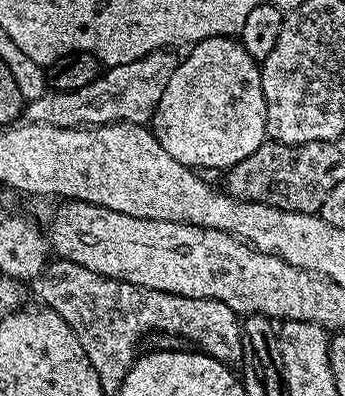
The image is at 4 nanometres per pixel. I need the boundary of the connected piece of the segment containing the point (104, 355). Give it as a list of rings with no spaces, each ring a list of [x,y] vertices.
[[[62,260],[48,261],[47,266],[39,273],[37,279],[39,285],[38,301],[42,305],[48,306],[81,340],[81,348],[85,348],[85,356],[89,356],[89,364],[98,370],[100,375],[118,375],[126,371],[127,367],[135,363],[137,355],[140,353],[139,341],[146,334],[151,334],[154,330],[160,330],[163,334],[180,334],[184,338],[184,343],[198,348],[202,353],[224,364],[235,364],[242,359],[243,349],[241,348],[240,315],[233,312],[221,300],[205,300],[204,298],[194,298],[193,296],[177,296],[169,292],[157,292],[149,288],[141,288],[137,284],[119,282],[115,278],[106,278],[97,272],[91,272],[89,268],[83,268],[81,264],[73,264]]]

